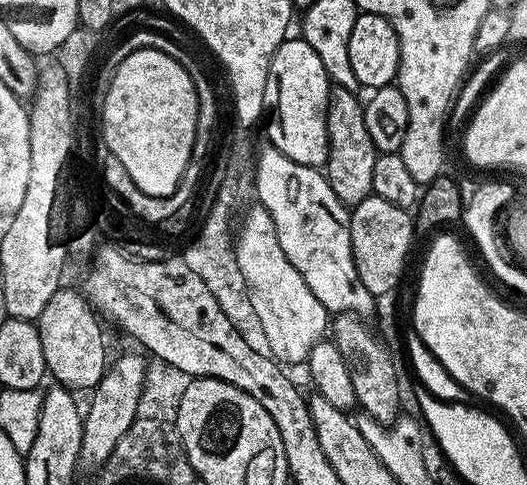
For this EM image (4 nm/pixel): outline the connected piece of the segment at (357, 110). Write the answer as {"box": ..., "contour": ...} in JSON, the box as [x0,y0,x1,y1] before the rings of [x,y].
{"box":[325,85,377,208],"contour":[[[332,85],[327,97],[327,164],[325,173],[329,180],[329,188],[337,192],[337,200],[341,200],[349,208],[361,204],[361,200],[372,197],[373,164],[377,153],[373,140],[369,140],[369,132],[365,128],[364,103],[359,102],[360,95],[354,90],[346,90]]]}

